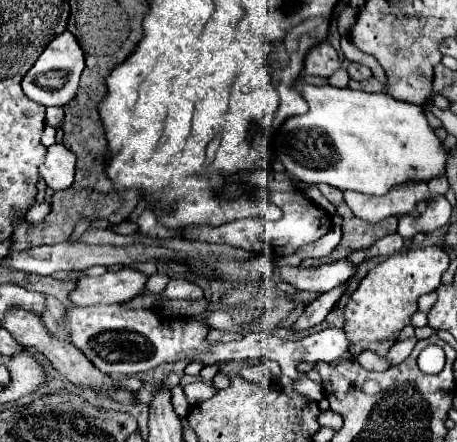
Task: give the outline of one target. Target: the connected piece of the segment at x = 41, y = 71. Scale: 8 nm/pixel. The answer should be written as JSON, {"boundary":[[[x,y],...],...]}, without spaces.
{"boundary":[[[64,31],[60,37],[56,37],[54,41],[48,43],[44,53],[34,63],[34,67],[26,73],[26,77],[22,81],[22,89],[32,101],[38,101],[46,107],[50,107],[50,105],[64,107],[66,103],[70,103],[76,97],[82,69],[84,69],[84,53],[80,49],[76,37],[70,31]]]}

